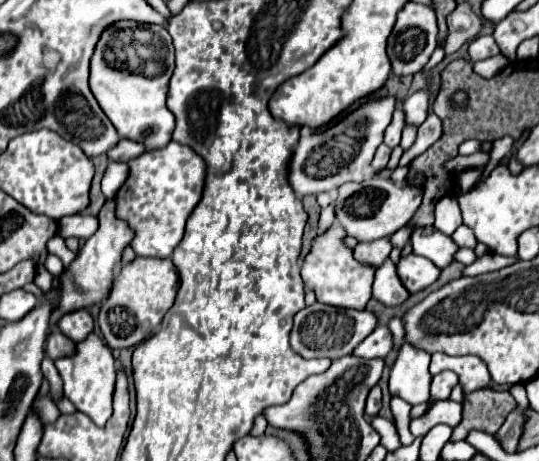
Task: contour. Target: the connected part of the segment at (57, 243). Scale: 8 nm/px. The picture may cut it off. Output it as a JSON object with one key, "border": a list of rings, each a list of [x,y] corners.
{"border":[[[56,235],[56,237],[52,237],[50,241],[48,241],[48,253],[52,253],[52,255],[56,255],[56,257],[60,257],[62,259],[62,263],[64,263],[64,267],[66,265],[70,265],[72,263],[72,259],[76,257],[66,245],[64,245],[64,239],[60,237],[60,235]]]}

